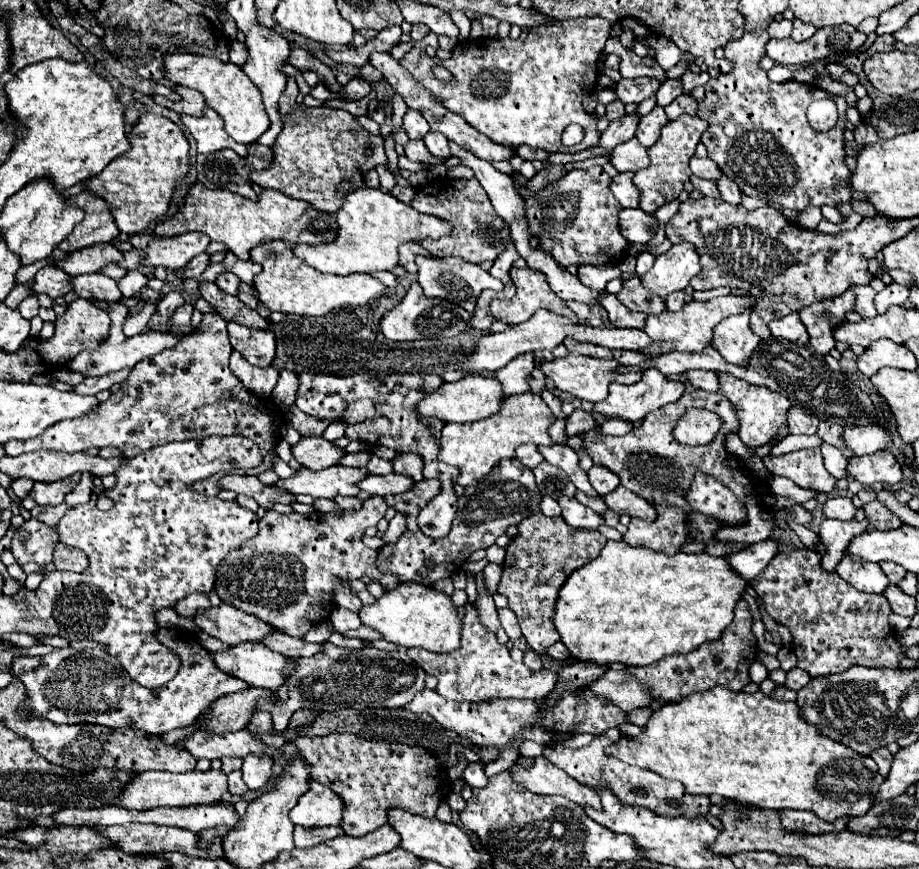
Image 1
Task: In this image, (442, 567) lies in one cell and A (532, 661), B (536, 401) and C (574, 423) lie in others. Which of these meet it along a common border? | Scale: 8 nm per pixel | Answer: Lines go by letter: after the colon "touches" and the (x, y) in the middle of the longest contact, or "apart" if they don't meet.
A: apart
B: touches (489, 471)
C: apart

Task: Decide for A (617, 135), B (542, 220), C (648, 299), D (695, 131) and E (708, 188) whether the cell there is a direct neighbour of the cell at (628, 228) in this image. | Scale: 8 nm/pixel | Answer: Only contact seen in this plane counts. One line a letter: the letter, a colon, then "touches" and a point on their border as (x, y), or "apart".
A: apart
B: touches (619, 229)
C: apart
D: touches (645, 211)
E: apart

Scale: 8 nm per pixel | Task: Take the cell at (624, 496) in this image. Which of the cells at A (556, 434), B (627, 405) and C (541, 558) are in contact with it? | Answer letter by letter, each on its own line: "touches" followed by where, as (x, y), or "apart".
A: apart
B: apart
C: apart

